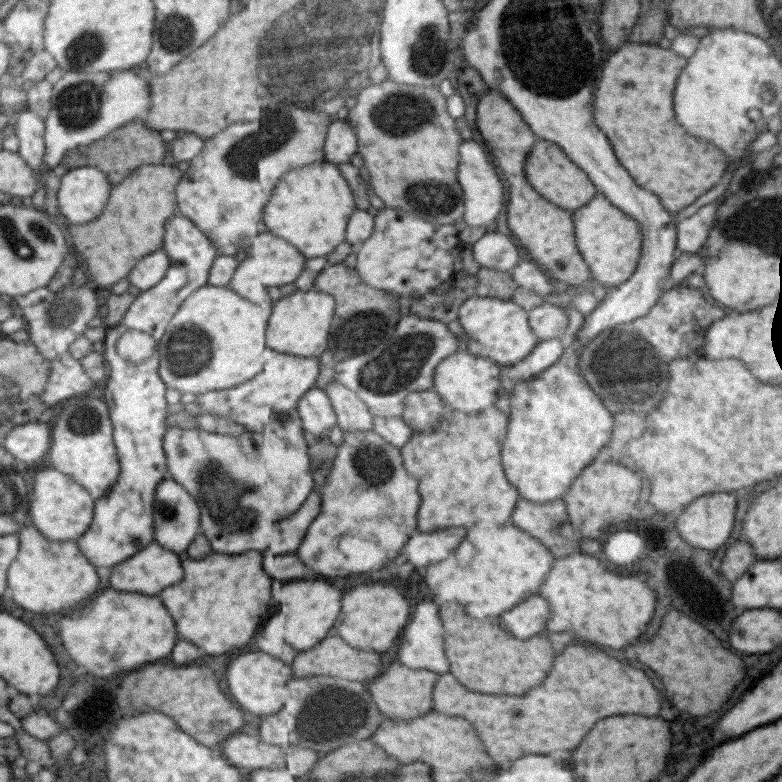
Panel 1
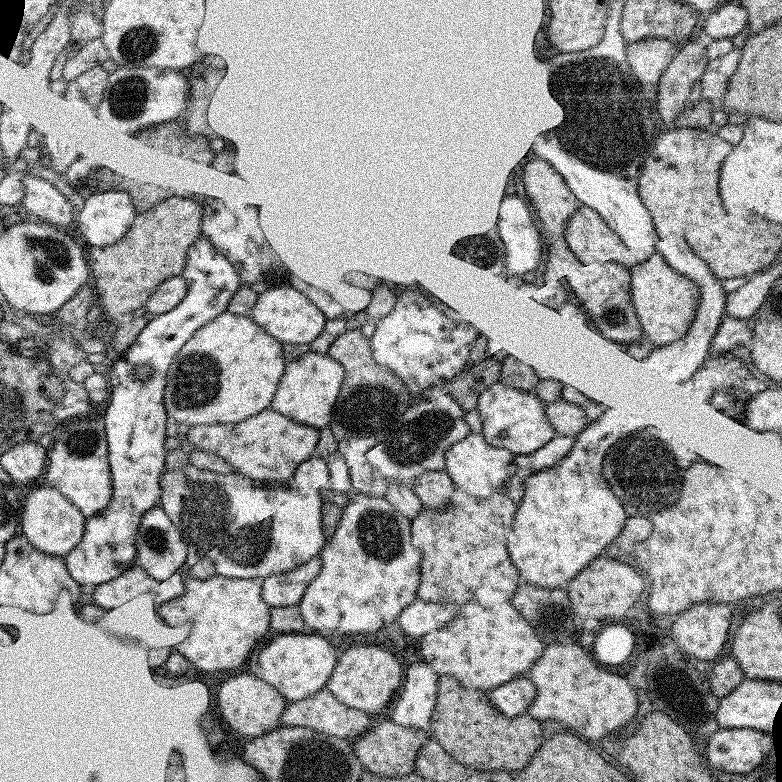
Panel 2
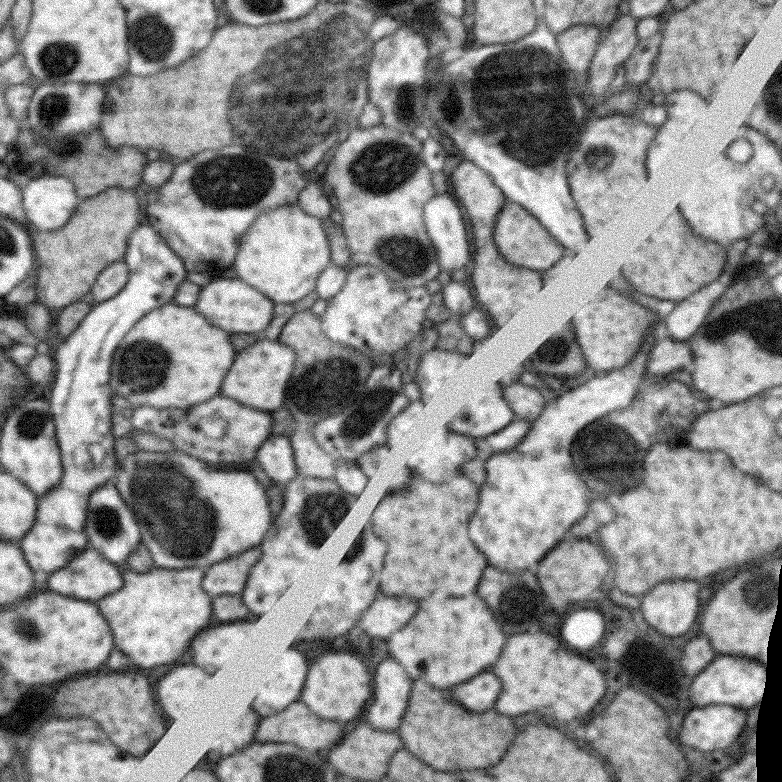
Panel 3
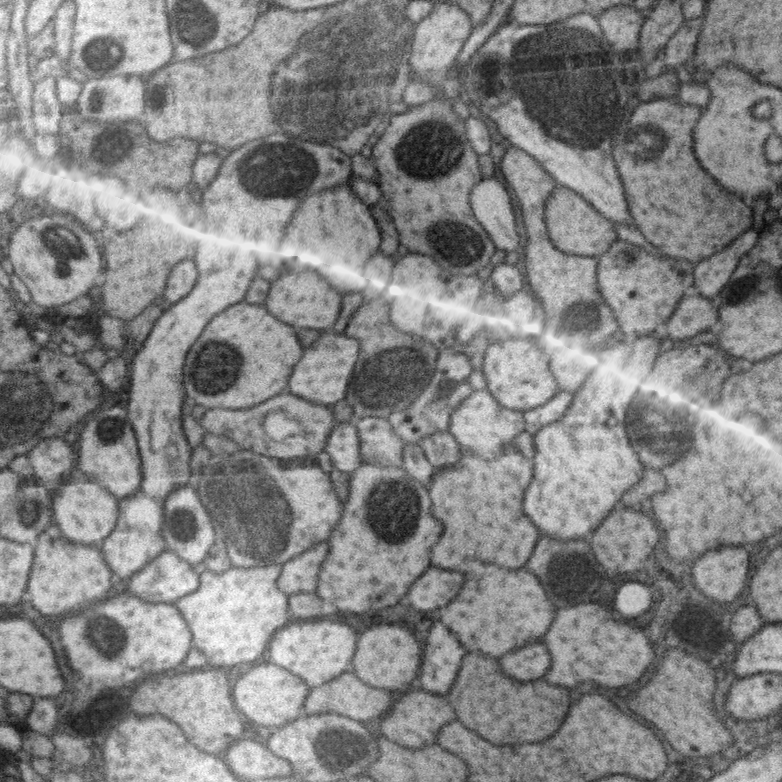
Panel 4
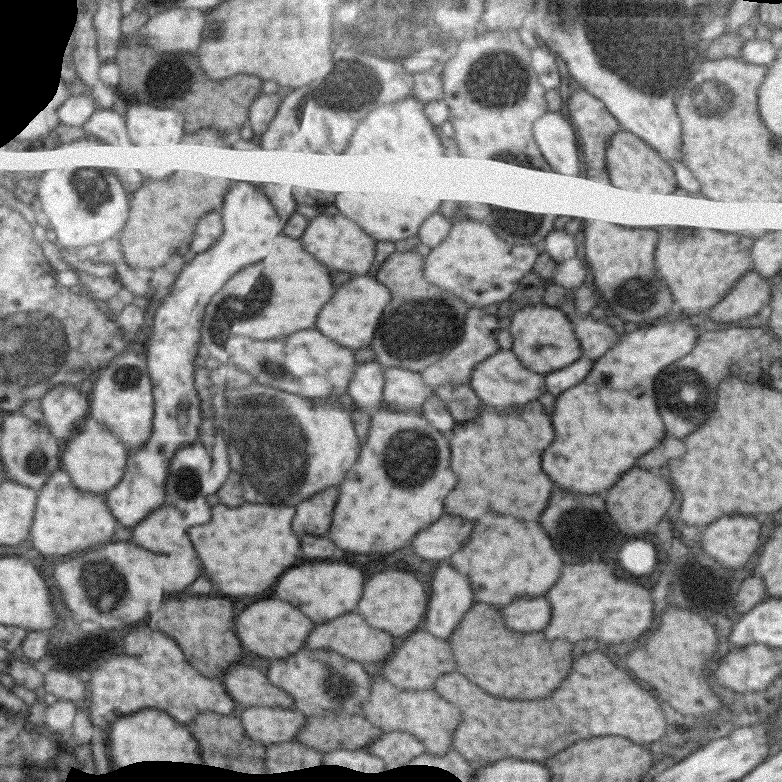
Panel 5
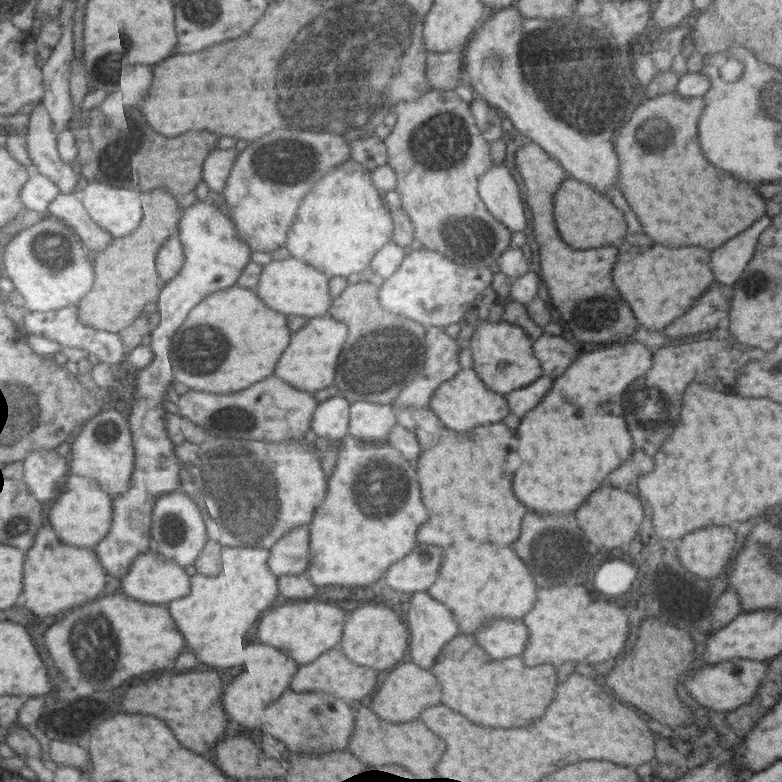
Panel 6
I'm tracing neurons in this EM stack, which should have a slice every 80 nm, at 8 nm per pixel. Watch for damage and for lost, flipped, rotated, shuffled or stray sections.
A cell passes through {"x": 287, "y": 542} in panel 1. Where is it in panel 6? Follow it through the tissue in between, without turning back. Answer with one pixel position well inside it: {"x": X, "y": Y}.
{"x": 290, "y": 555}

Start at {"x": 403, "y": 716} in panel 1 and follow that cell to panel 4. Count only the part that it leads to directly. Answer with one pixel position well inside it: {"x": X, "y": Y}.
{"x": 417, "y": 720}

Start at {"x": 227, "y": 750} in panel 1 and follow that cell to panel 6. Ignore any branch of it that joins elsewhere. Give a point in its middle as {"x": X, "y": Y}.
{"x": 241, "y": 758}

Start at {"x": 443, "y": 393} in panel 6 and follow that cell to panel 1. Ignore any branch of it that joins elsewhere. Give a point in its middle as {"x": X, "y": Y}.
{"x": 471, "y": 384}

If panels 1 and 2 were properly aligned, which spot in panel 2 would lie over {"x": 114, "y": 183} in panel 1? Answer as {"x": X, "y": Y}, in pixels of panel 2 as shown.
{"x": 139, "y": 210}

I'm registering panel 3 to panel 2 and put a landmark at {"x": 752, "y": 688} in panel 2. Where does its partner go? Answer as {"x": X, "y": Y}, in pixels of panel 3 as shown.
{"x": 729, "y": 665}

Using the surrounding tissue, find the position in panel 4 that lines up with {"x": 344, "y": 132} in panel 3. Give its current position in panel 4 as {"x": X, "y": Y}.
{"x": 385, "y": 116}

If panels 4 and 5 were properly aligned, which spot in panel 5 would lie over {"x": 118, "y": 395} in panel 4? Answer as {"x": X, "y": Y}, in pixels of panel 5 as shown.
{"x": 135, "y": 344}

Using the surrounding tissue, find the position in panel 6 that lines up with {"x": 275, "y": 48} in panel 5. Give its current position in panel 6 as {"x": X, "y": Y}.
{"x": 223, "y": 103}

